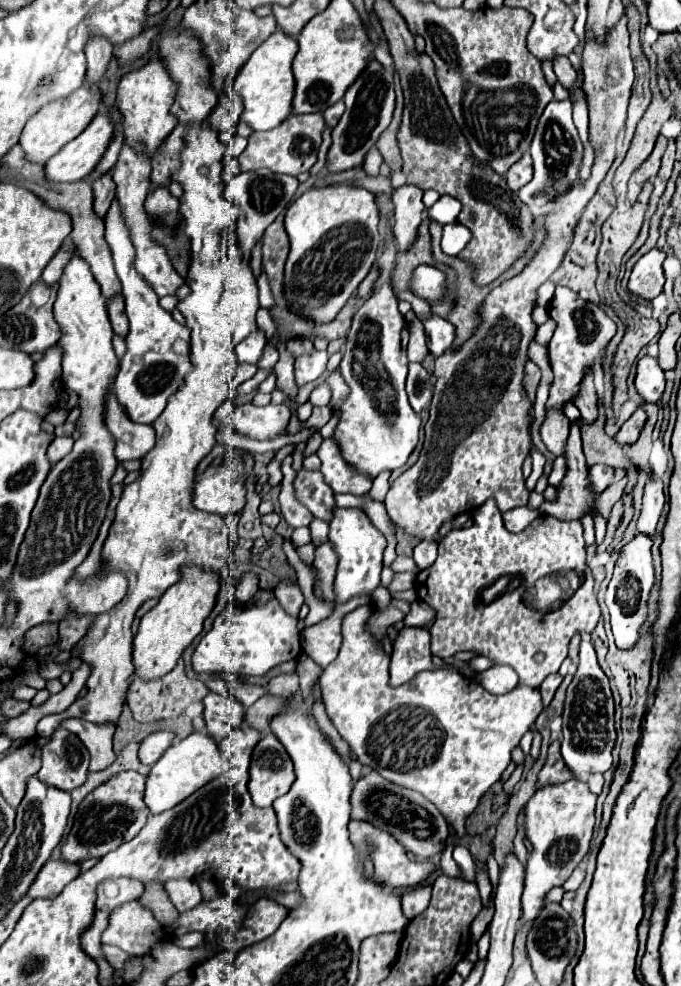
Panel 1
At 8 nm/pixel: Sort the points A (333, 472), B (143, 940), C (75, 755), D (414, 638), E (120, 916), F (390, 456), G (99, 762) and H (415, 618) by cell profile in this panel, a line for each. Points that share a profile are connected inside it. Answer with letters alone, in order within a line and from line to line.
A
B E
C
D
F
G
H

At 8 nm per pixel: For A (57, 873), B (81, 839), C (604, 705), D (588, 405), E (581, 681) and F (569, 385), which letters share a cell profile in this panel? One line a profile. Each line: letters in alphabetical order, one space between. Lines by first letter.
A
B
C E
D
F

